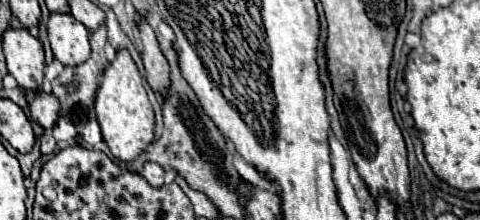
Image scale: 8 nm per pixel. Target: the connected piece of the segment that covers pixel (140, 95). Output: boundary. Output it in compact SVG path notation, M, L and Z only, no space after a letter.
M119 50L115 60L105 68L101 86L97 88L95 112L103 140L117 160L135 160L151 144L155 128L153 108L143 88L143 78L137 70L137 64L127 50Z

